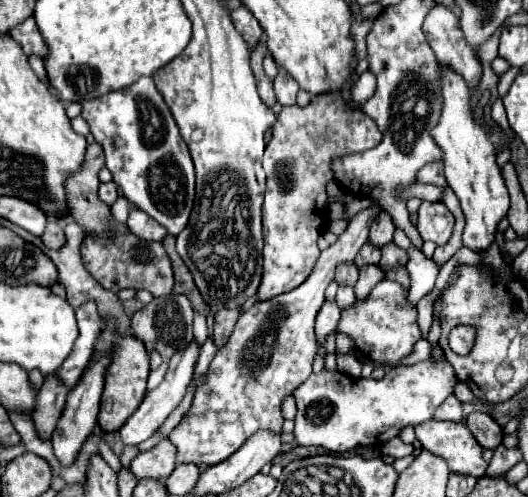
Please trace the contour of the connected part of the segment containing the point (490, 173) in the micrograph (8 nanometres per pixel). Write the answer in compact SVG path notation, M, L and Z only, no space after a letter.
M441 66L441 94L443 94L443 112L439 124L431 130L431 136L445 152L445 178L449 188L457 194L463 214L465 214L465 230L463 230L463 246L481 254L487 252L495 242L497 226L507 216L509 210L509 192L505 188L501 170L495 164L495 152L501 144L507 142L507 136L501 130L493 130L487 134L479 124L475 124L469 112L469 100L473 92L467 88L463 78L449 68Z

